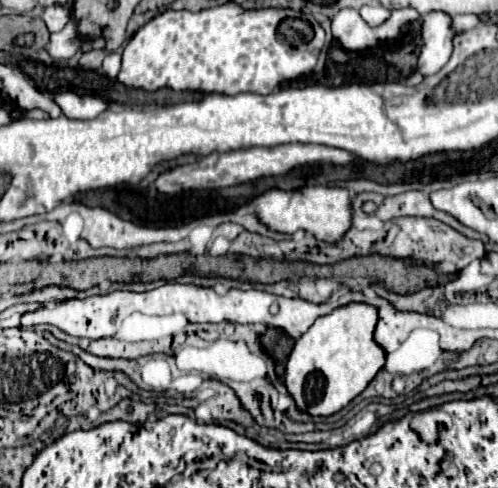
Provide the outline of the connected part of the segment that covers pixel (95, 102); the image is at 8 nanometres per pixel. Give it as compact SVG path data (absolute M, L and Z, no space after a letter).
M61 92L53 96L63 114L71 120L91 120L107 110L107 104L99 96L79 96L75 92Z

